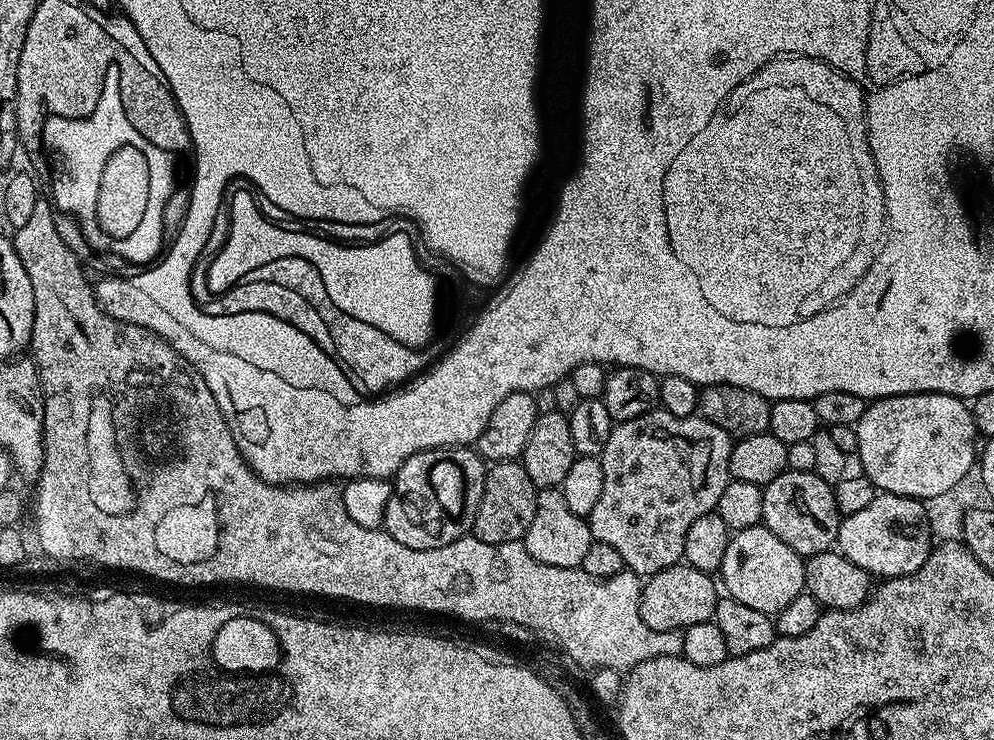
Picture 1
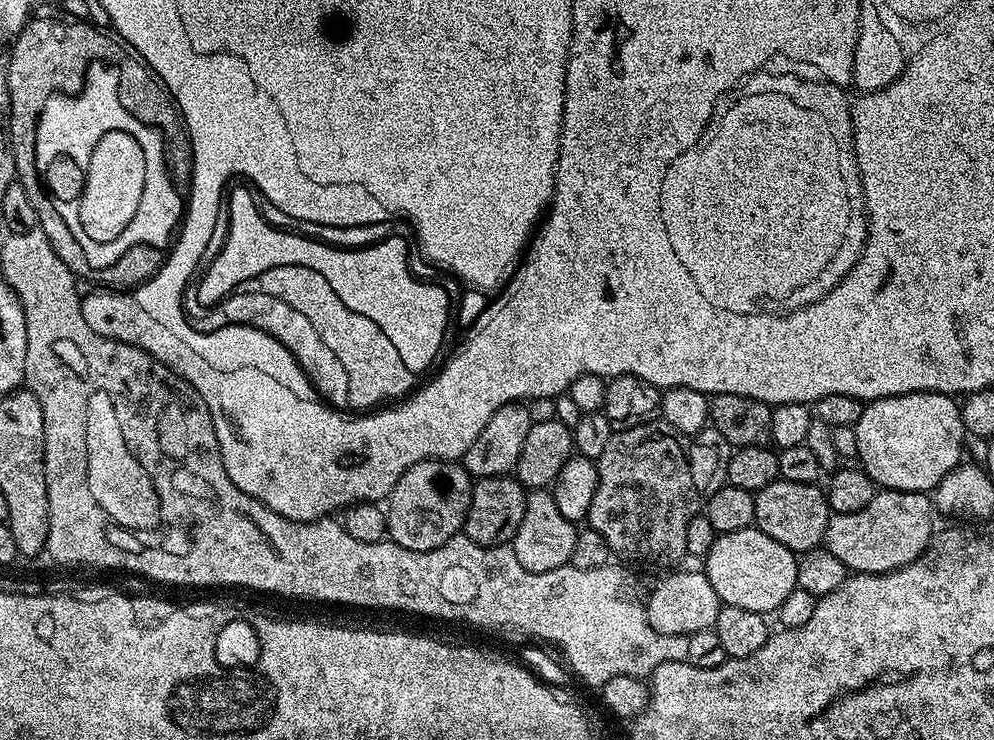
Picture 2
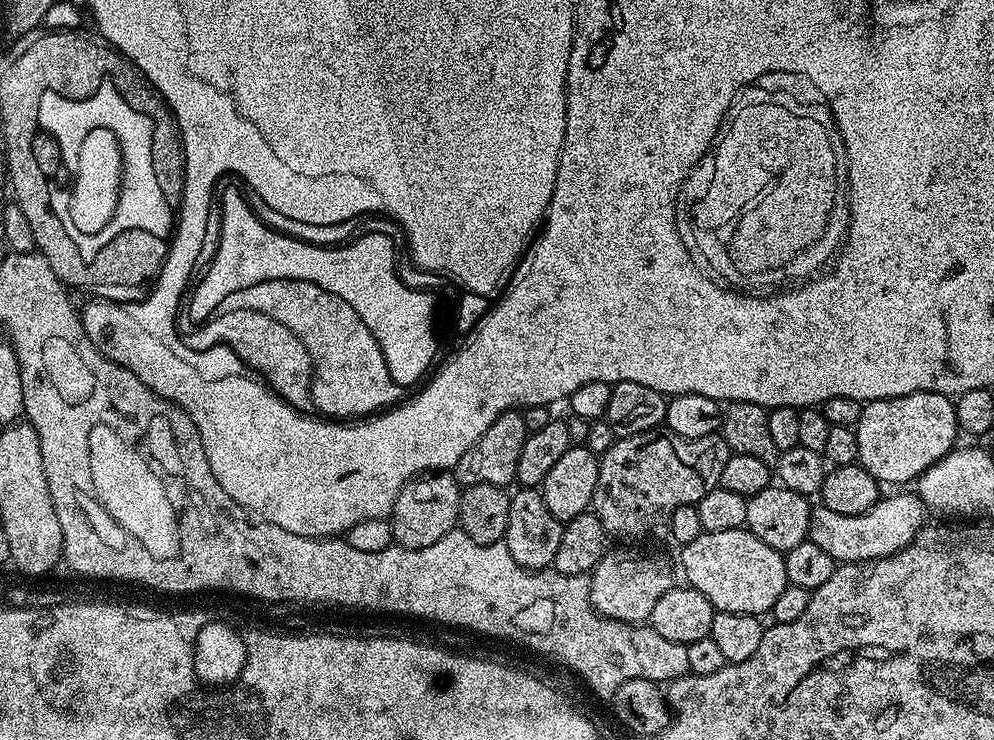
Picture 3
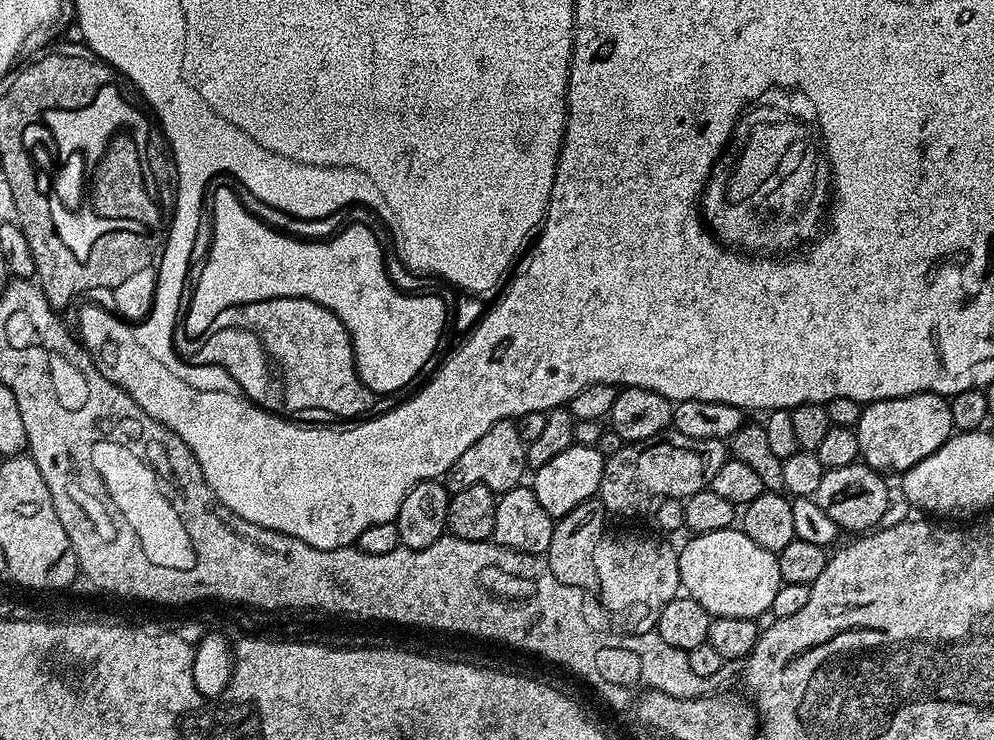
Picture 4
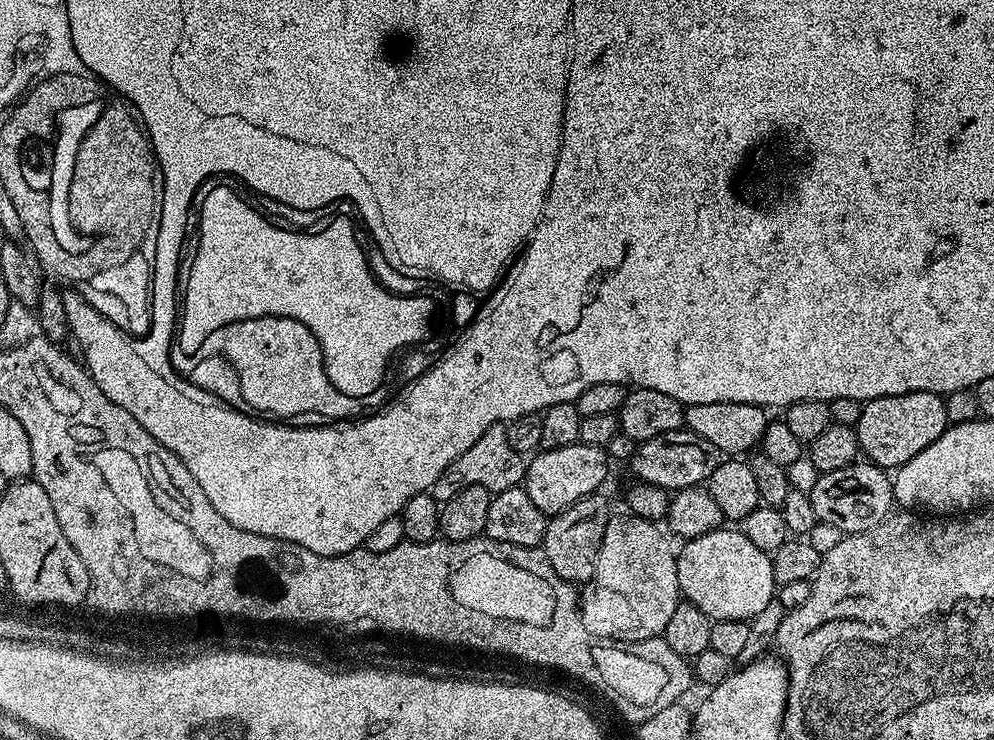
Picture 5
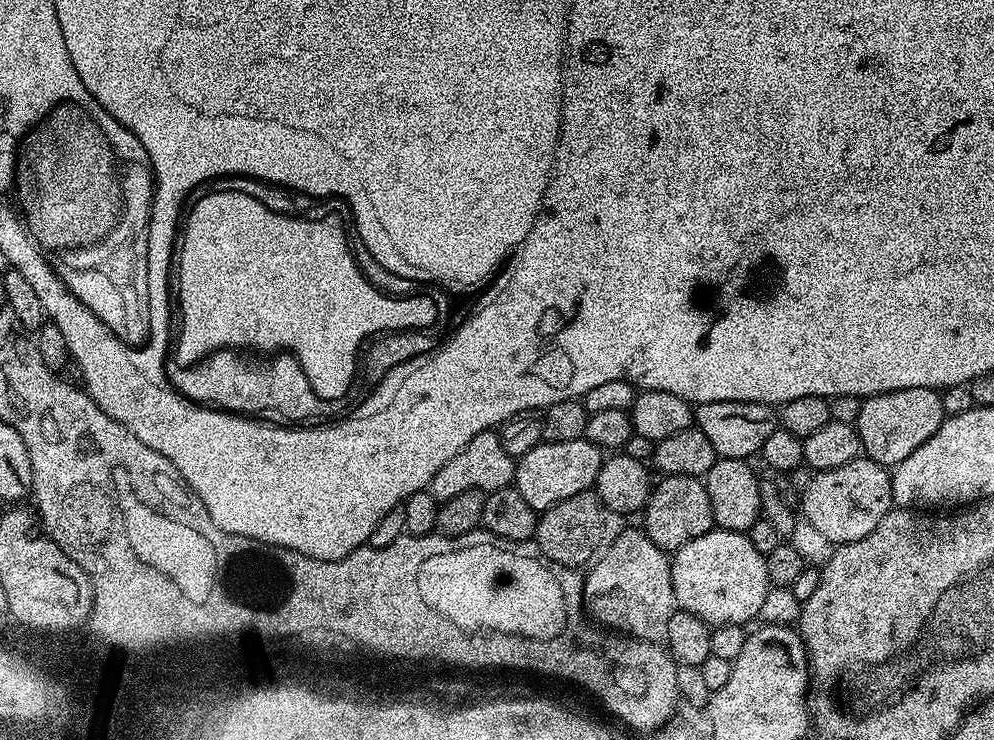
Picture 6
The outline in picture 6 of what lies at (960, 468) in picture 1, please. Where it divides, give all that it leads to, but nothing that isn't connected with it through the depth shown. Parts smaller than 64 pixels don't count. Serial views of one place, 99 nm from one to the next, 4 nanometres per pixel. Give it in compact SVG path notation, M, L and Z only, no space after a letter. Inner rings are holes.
M907 388L867 397L861 403L854 427L867 459L885 466L895 466L910 458L910 454L914 454L914 450L918 450L918 446L922 446L922 442L926 442L938 426L942 426L944 419L942 398L937 389Z

